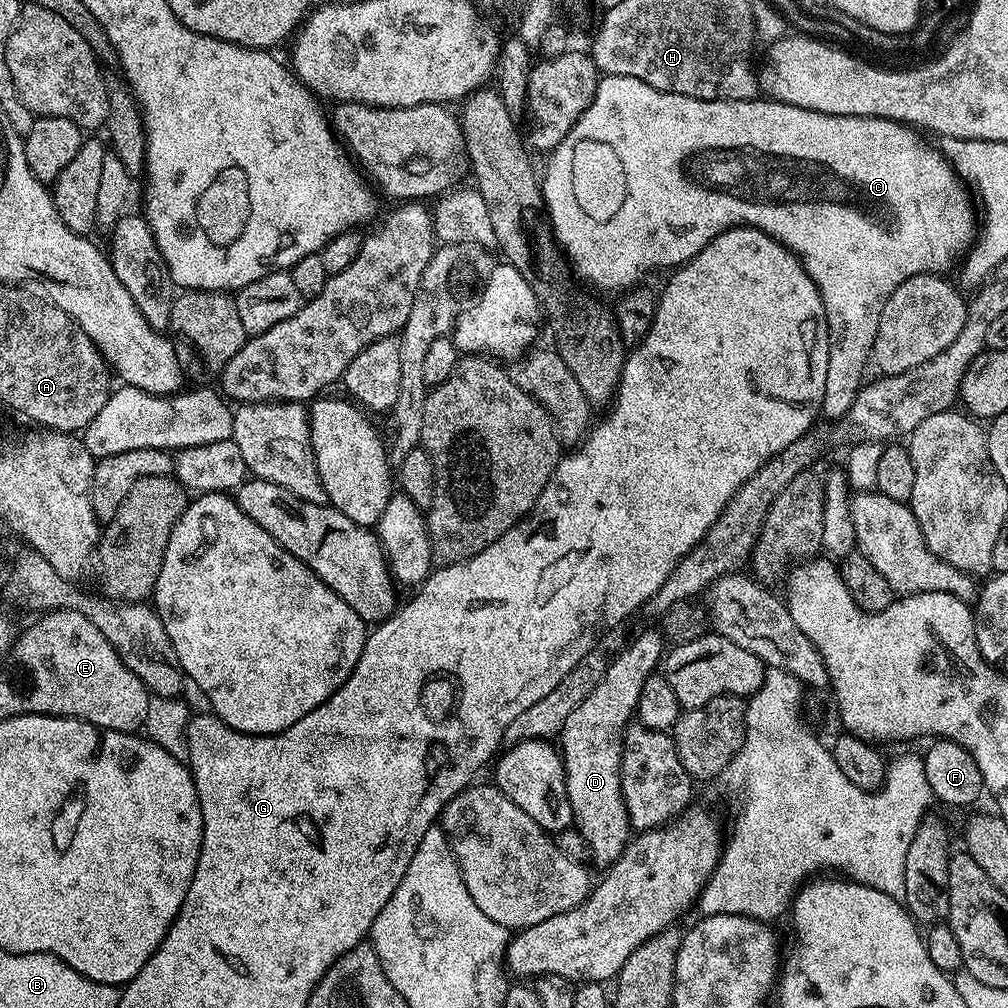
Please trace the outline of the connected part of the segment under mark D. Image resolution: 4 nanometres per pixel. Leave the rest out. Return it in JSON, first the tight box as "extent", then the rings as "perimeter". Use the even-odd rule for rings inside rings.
{"extent":[558,631,666,866],"perimeter":[[[659,631],[640,632],[620,653],[614,655],[608,661],[608,669],[602,678],[602,682],[598,682],[598,686],[594,686],[594,690],[590,690],[590,694],[586,698],[586,702],[582,702],[582,706],[578,706],[578,710],[574,710],[574,714],[570,714],[570,718],[566,718],[566,726],[562,726],[558,737],[558,751],[560,759],[564,761],[564,773],[566,774],[566,794],[570,798],[570,810],[572,811],[572,822],[578,831],[582,834],[582,838],[586,838],[588,850],[591,859],[597,860],[603,866],[610,866],[623,854],[625,848],[630,843],[630,825],[628,823],[628,815],[626,814],[626,802],[622,798],[622,782],[620,781],[620,767],[622,766],[622,758],[624,757],[624,730],[628,727],[630,721],[636,716],[636,707],[638,706],[638,698],[642,694],[642,686],[646,686],[646,678],[650,678],[661,667],[662,657],[666,652],[666,641]]]}

